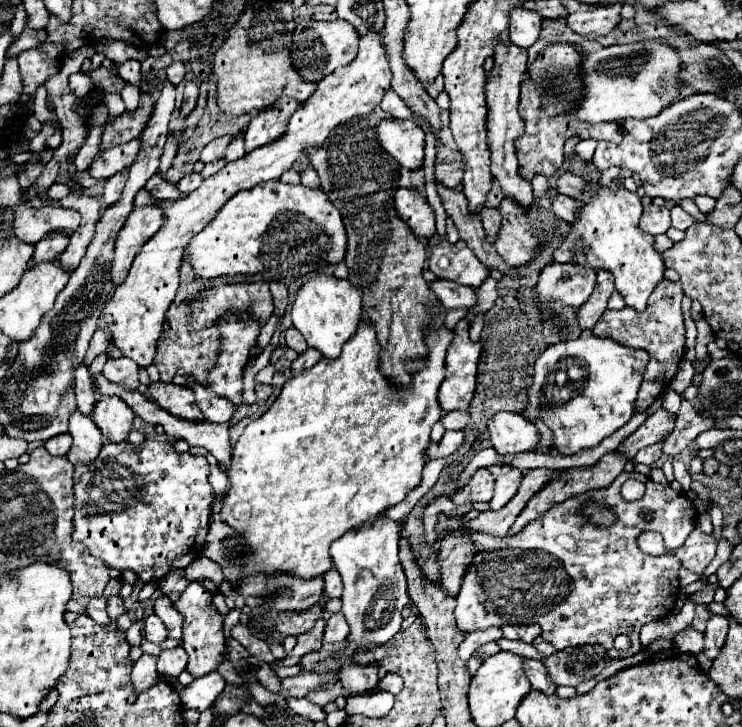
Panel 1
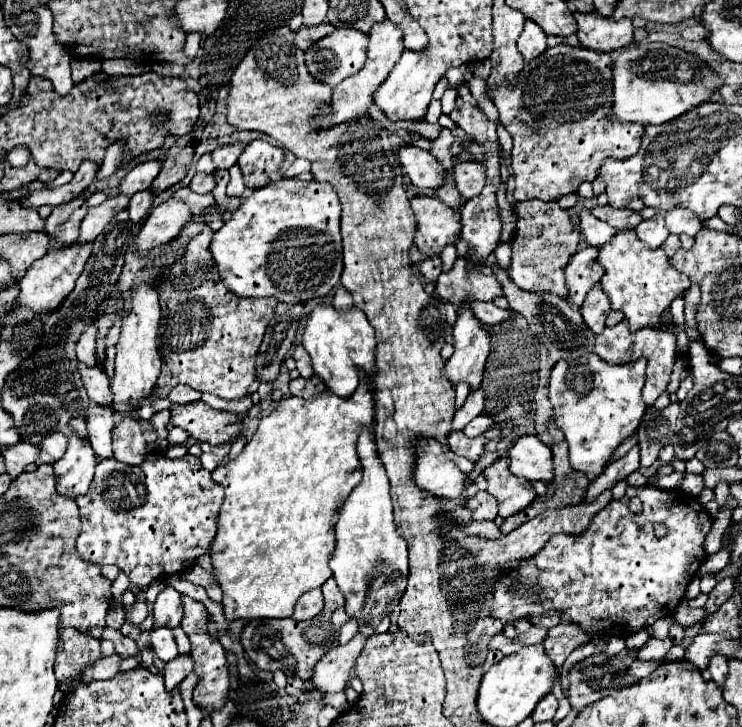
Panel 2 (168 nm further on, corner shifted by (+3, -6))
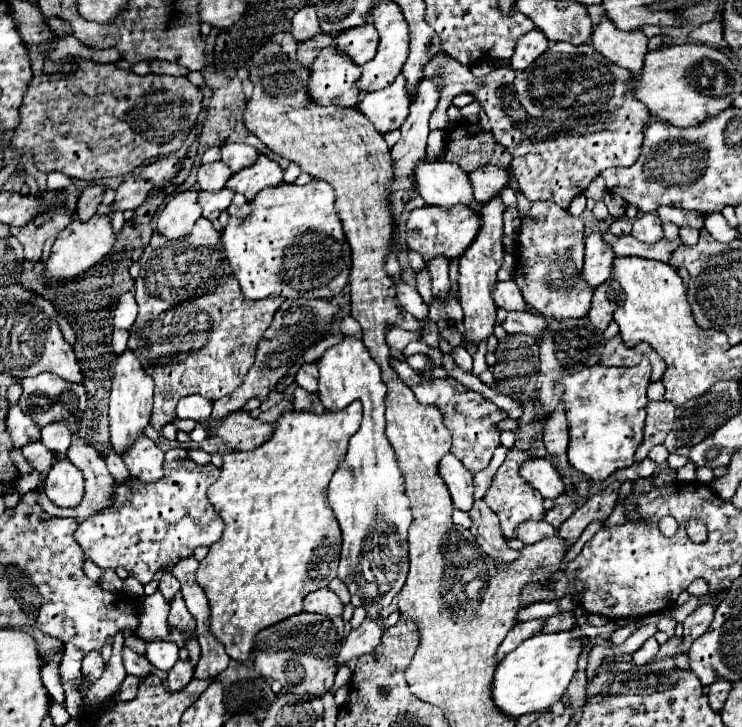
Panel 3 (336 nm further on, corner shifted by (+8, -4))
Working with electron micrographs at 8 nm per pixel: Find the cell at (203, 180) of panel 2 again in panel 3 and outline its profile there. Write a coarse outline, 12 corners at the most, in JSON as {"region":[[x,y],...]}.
{"region":[[222,161],[198,169],[198,187],[218,191],[232,169]]}

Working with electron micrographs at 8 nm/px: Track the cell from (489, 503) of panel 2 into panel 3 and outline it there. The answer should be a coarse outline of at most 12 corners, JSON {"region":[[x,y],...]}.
{"region":[[482,499],[474,503],[470,533],[498,565],[520,551],[508,547],[498,519]]}

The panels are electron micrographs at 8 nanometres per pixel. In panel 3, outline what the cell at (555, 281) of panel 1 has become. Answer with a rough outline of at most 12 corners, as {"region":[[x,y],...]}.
{"region":[[600,233],[586,237],[582,273],[592,287],[612,273],[612,249]]}

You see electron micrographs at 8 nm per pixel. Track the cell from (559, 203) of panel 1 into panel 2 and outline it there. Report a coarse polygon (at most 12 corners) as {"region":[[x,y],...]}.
{"region":[[587,209],[579,213],[579,231],[593,247],[607,243],[615,229]]}

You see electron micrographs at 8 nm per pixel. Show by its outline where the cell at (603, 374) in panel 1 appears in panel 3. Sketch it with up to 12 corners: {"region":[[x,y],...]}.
{"region":[[652,367],[564,377],[568,461],[592,481],[630,467]]}

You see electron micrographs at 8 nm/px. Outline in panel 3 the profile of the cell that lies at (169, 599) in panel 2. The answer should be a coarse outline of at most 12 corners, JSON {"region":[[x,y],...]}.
{"region":[[170,571],[160,577],[160,591],[166,601],[180,591],[180,583]]}

